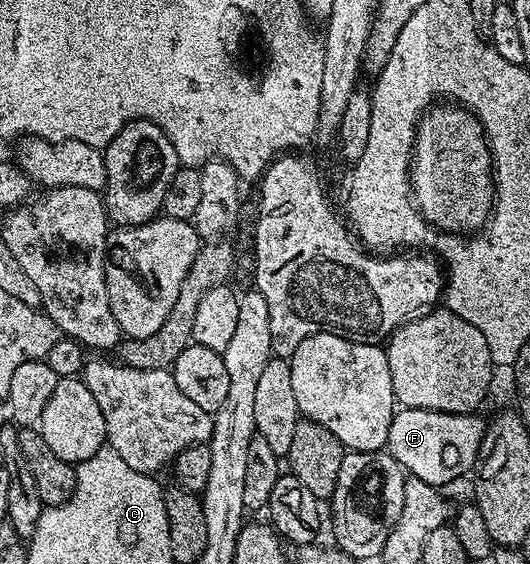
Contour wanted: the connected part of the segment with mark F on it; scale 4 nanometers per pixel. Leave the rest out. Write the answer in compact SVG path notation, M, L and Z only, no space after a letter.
M398 409L388 430L386 451L412 476L436 488L448 486L451 481L464 477L476 465L480 457L482 438L485 436L486 421L478 415L419 410Z

